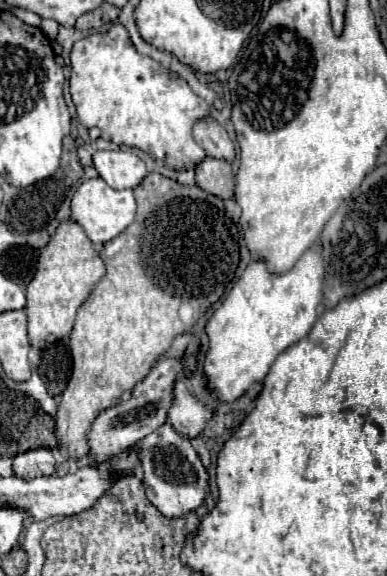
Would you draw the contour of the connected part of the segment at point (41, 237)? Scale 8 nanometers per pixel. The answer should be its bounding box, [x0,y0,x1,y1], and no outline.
[27,229,49,249]

